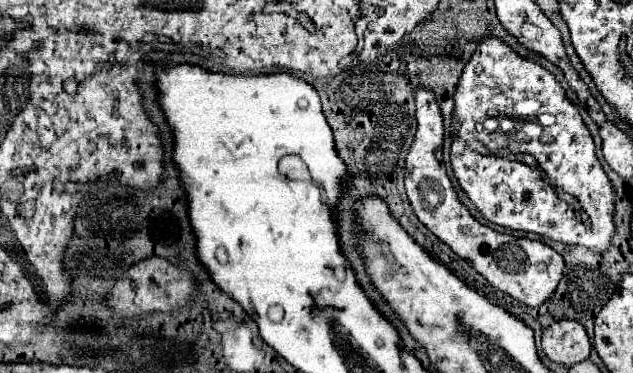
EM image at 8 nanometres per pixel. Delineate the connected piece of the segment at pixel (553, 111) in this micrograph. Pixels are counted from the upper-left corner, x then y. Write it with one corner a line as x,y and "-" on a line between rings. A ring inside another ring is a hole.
488,38
476,48
466,64
454,92
454,104
450,162
462,190
488,222
512,230
534,232
566,244
582,244
594,252
606,252
606,248
610,248
614,236
612,184
596,158
592,136
578,110
568,102
558,80
548,70
536,62
520,58
498,38
-
506,104
514,108
514,112
510,112
512,120
498,116
-
488,116
498,116
498,140
496,134
486,132
484,128

